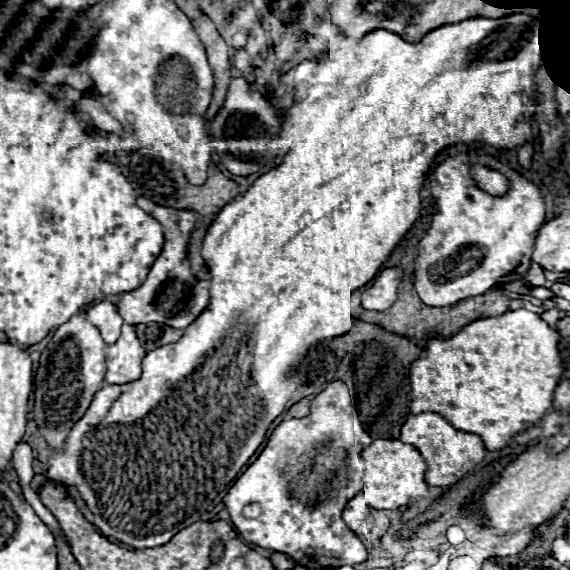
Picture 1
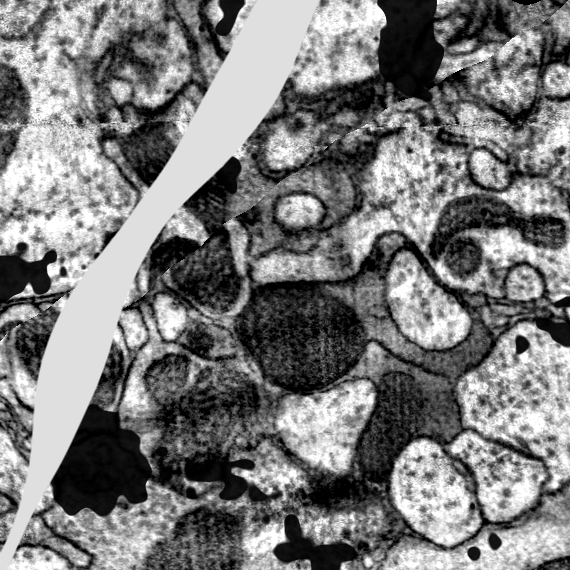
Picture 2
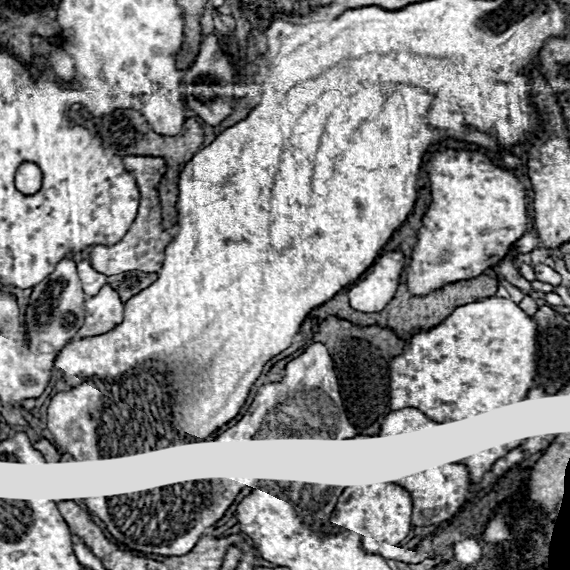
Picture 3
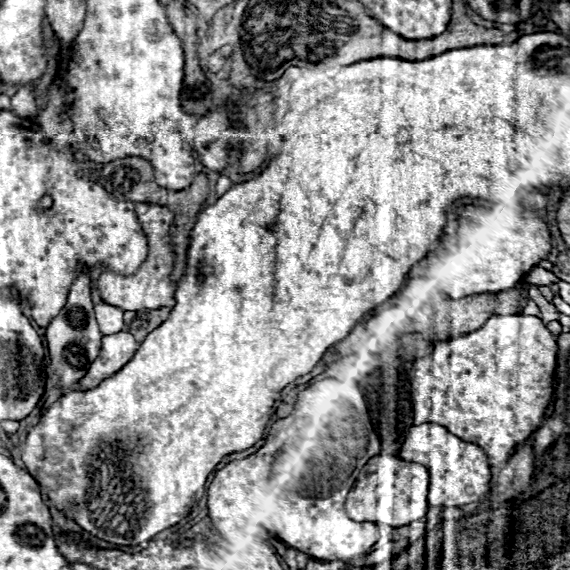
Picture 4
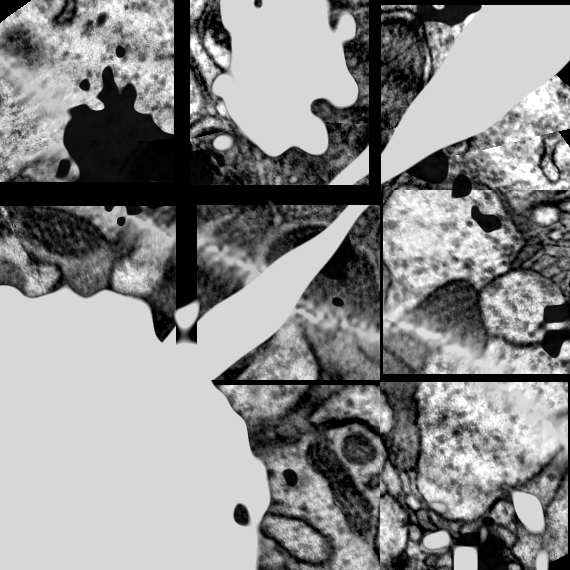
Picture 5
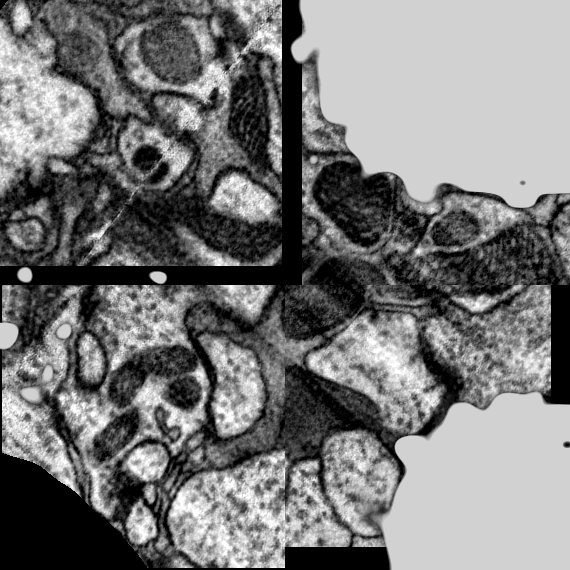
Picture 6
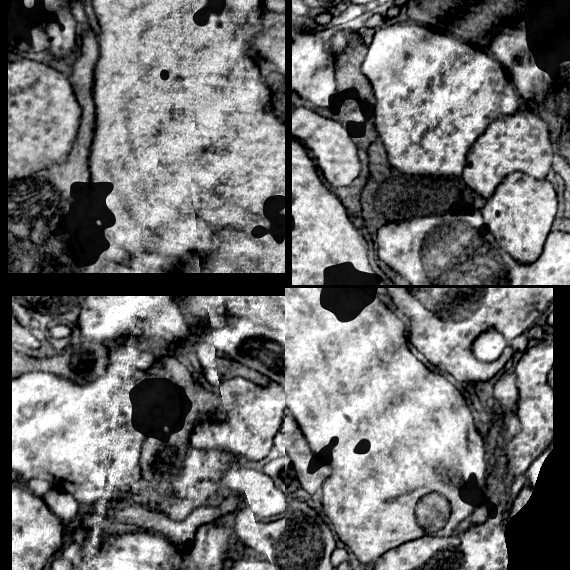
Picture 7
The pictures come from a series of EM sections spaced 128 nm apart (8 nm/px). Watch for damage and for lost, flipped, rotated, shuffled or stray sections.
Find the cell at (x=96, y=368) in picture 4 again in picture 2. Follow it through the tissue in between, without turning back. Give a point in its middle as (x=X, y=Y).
(x=171, y=317)

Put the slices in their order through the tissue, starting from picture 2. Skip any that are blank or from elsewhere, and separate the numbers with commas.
2, 6, 5, 1, 3, 4, 7

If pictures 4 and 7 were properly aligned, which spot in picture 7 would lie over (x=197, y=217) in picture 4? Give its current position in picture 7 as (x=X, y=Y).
(x=209, y=380)

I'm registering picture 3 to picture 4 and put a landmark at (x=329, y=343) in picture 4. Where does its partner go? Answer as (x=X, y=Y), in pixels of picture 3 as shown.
(x=316, y=311)

